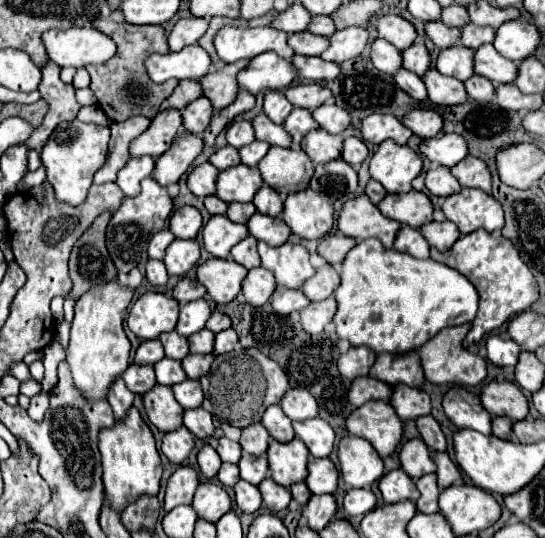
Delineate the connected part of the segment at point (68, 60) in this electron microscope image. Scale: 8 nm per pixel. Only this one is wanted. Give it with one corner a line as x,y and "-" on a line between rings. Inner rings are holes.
69,28
69,30
47,30
43,42
53,60
59,66
81,68
87,64
107,62
117,46
115,42
95,28

